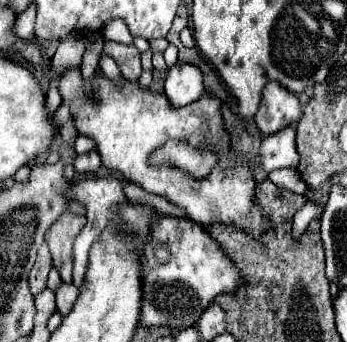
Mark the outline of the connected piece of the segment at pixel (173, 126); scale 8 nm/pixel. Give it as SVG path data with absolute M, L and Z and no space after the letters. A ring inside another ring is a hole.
M69 70L59 80L59 90L63 100L71 104L73 122L79 134L95 140L97 152L101 154L103 166L119 170L127 180L139 184L151 194L165 196L173 204L187 210L187 214L201 226L211 222L235 222L251 236L261 236L267 228L265 214L257 208L253 200L255 180L249 166L239 166L231 154L231 142L221 126L221 102L213 96L203 94L197 102L183 108L171 108L165 94L153 94L141 88L137 82L127 82L123 88L115 88L113 82L99 72L93 76L93 92L101 92L101 104L97 106L95 94L91 98L83 92L83 78L79 70ZM167 140L189 140L193 146L201 142L213 142L221 150L221 162L205 180L193 180L185 172L165 166L151 166L149 154L163 146Z

